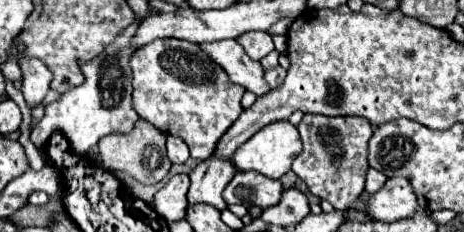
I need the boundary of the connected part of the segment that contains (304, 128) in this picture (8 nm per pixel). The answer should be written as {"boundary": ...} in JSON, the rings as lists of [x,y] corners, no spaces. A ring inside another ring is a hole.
{"boundary":[[[303,115],[297,125],[303,151],[293,161],[293,173],[303,179],[313,195],[327,199],[335,209],[349,209],[365,189],[367,171],[367,141],[373,135],[373,125],[363,117],[325,117]]]}

